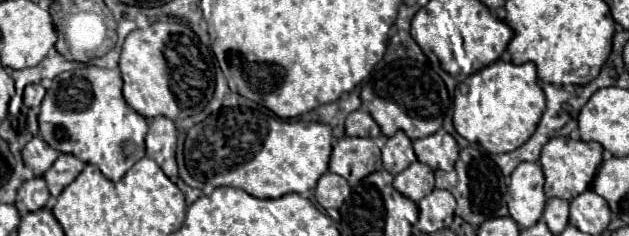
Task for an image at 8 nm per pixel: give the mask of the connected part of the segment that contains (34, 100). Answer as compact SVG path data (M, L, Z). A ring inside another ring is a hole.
M40 83L30 84L24 89L23 102L26 103L28 107L34 107L34 109L36 109L36 107L40 105L40 101L44 99L44 93L46 93L46 89L44 89Z

